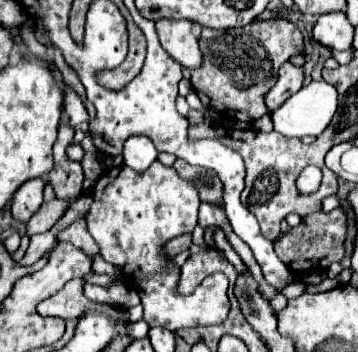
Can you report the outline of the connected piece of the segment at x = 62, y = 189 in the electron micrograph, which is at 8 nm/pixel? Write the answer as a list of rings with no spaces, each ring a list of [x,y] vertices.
[[[68,124],[60,126],[58,140],[54,142],[54,168],[48,174],[48,184],[54,188],[56,198],[66,200],[72,206],[82,194],[82,166],[80,162],[72,162],[66,156],[66,148],[70,146],[74,130]]]

